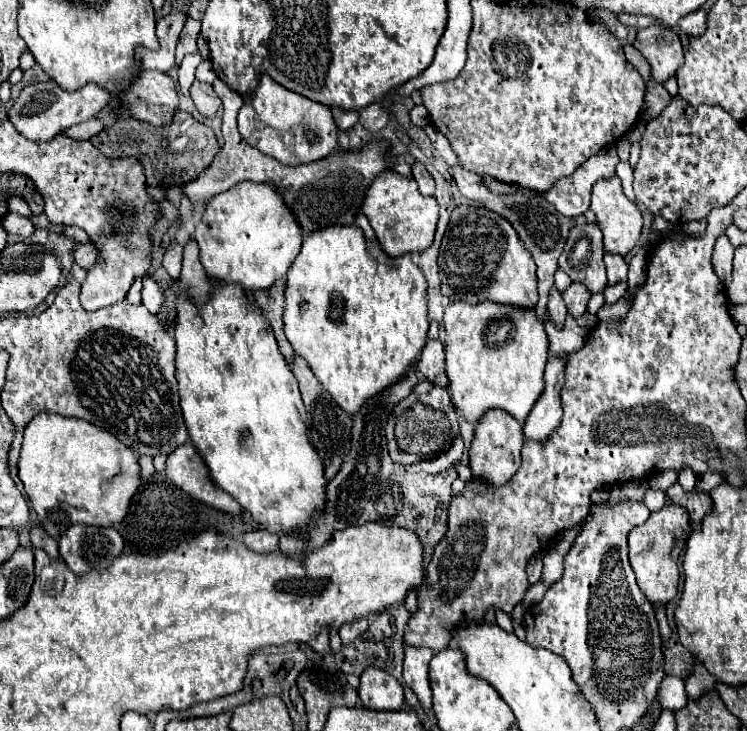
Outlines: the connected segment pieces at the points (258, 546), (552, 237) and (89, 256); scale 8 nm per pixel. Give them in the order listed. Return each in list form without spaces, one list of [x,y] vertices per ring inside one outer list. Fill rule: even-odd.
[[[266,530],[246,532],[244,544],[258,554],[270,554],[270,552],[278,550],[278,534],[266,534]]]
[[[450,168],[450,174],[456,182],[456,186],[460,188],[460,192],[482,204],[484,208],[488,210],[494,210],[496,214],[502,214],[502,218],[506,218],[514,230],[518,232],[520,240],[524,242],[526,250],[532,254],[536,266],[538,266],[538,294],[540,294],[540,300],[548,300],[548,290],[552,288],[554,284],[554,272],[558,270],[558,258],[566,246],[566,240],[570,238],[570,230],[572,226],[582,226],[586,220],[584,216],[576,216],[576,218],[568,218],[564,214],[558,214],[558,210],[546,202],[544,198],[540,196],[532,196],[532,194],[526,194],[526,192],[514,192],[514,194],[496,194],[492,192],[478,174],[474,172],[468,172],[464,168]]]
[[[90,242],[90,244],[80,244],[80,246],[76,246],[74,262],[76,262],[80,268],[84,268],[84,270],[94,268],[94,264],[98,262],[98,258],[100,258],[100,252],[98,252],[98,248],[96,248],[92,242]]]

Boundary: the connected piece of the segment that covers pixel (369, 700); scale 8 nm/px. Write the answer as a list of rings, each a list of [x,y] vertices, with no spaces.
[[[374,666],[366,668],[360,676],[360,700],[366,708],[374,710],[400,710],[404,706],[402,686],[384,670]]]

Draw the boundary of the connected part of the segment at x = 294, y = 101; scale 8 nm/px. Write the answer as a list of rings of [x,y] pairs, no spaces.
[[[262,78],[258,90],[244,96],[244,104],[238,114],[238,130],[252,148],[278,160],[282,166],[322,160],[338,146],[338,128],[332,120],[330,108],[284,90],[272,78]]]

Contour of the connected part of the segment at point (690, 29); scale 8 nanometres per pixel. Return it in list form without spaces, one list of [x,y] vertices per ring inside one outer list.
[[[700,8],[700,10],[692,12],[690,16],[684,16],[678,26],[680,26],[680,32],[684,32],[688,36],[702,36],[708,28],[708,14]]]

